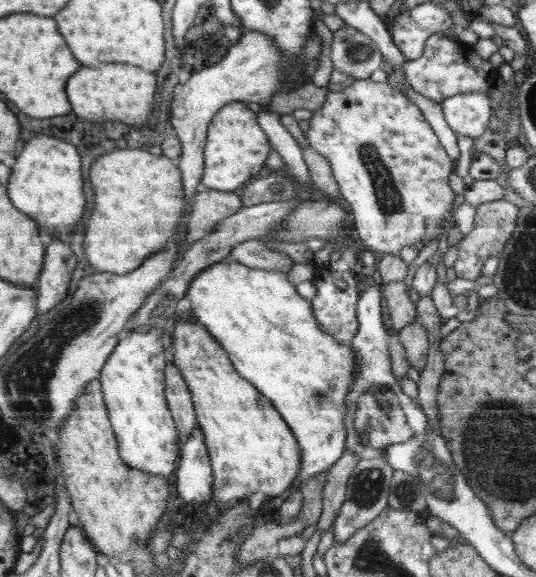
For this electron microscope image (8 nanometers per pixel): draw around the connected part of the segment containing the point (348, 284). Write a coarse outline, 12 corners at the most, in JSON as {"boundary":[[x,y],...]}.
{"boundary":[[316,265],[315,320],[350,343],[357,333],[356,271]]}

